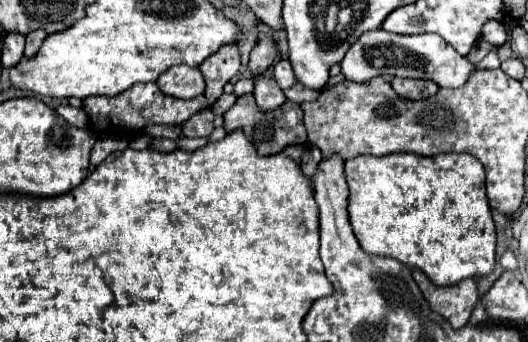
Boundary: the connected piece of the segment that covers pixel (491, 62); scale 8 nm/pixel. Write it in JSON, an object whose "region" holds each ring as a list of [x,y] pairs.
{"region":[[[498,50],[490,52],[482,61],[477,65],[477,69],[497,69],[501,65],[501,61],[498,58]]]}

